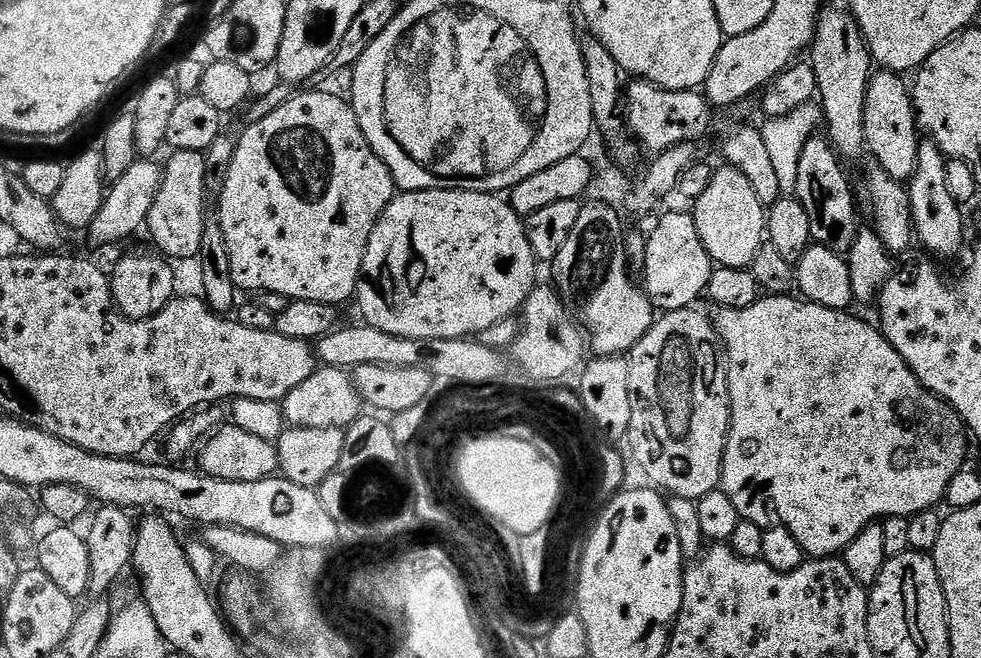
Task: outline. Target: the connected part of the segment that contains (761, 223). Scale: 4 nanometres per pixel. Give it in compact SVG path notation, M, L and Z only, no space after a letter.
M731 166L713 171L706 190L694 202L690 215L698 226L708 257L722 268L751 269L754 258L766 244L766 205L754 194L750 178Z

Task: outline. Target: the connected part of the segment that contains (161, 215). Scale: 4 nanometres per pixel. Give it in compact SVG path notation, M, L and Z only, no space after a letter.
M173 151L171 155L168 165L166 163L163 165L160 174L160 185L154 194L154 202L150 206L146 233L148 232L149 238L156 243L157 250L155 249L155 251L161 257L172 262L177 262L176 260L195 261L203 246L204 217L206 215L206 208L204 208L204 204L206 204L204 183L207 178L205 153Z

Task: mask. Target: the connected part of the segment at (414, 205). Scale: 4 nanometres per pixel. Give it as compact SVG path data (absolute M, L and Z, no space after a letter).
M431 188L425 192L400 192L392 197L390 206L386 206L384 213L380 215L380 221L374 226L374 230L368 239L366 254L362 262L360 280L356 284L355 303L360 303L360 312L363 323L371 328L386 330L386 334L398 334L398 338L418 338L429 340L430 338L476 338L486 326L494 326L494 322L502 322L502 318L516 316L523 309L528 295L537 287L536 267L538 261L534 250L530 250L530 242L526 238L524 220L507 199L491 192L463 192L457 188Z

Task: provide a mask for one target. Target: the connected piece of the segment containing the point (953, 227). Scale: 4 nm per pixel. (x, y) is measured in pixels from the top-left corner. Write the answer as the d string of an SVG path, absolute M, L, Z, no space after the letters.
M931 138L921 139L916 155L916 169L912 179L907 181L912 226L915 239L933 257L956 256L964 244L964 216L961 205L950 195L946 186L946 166L948 160Z

